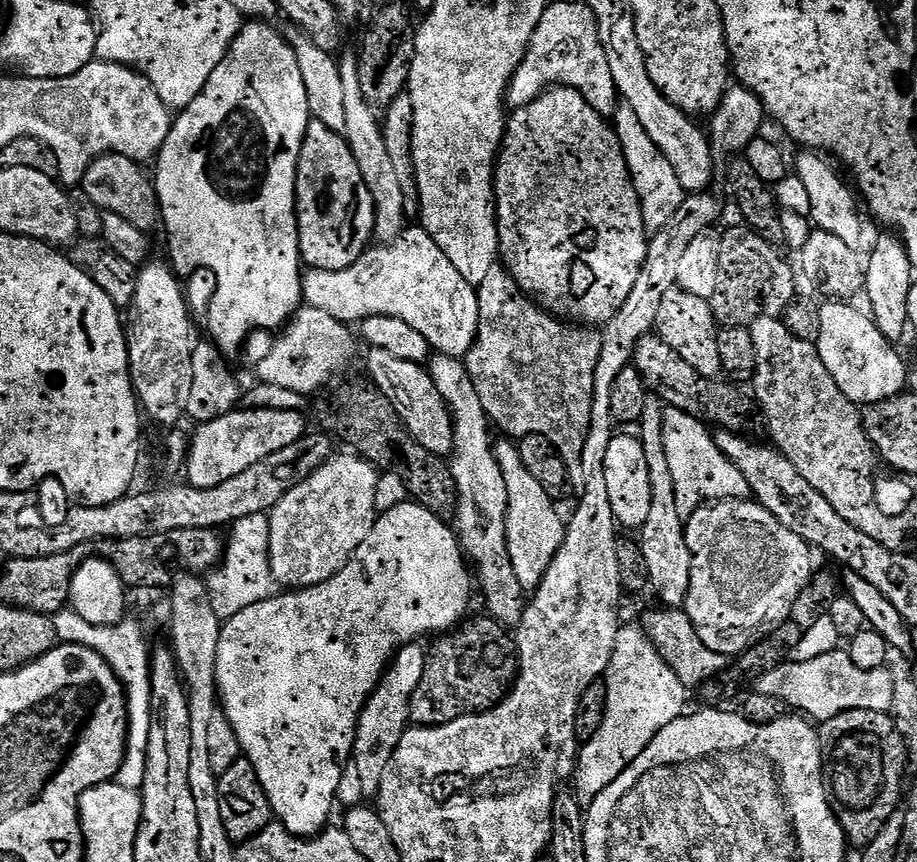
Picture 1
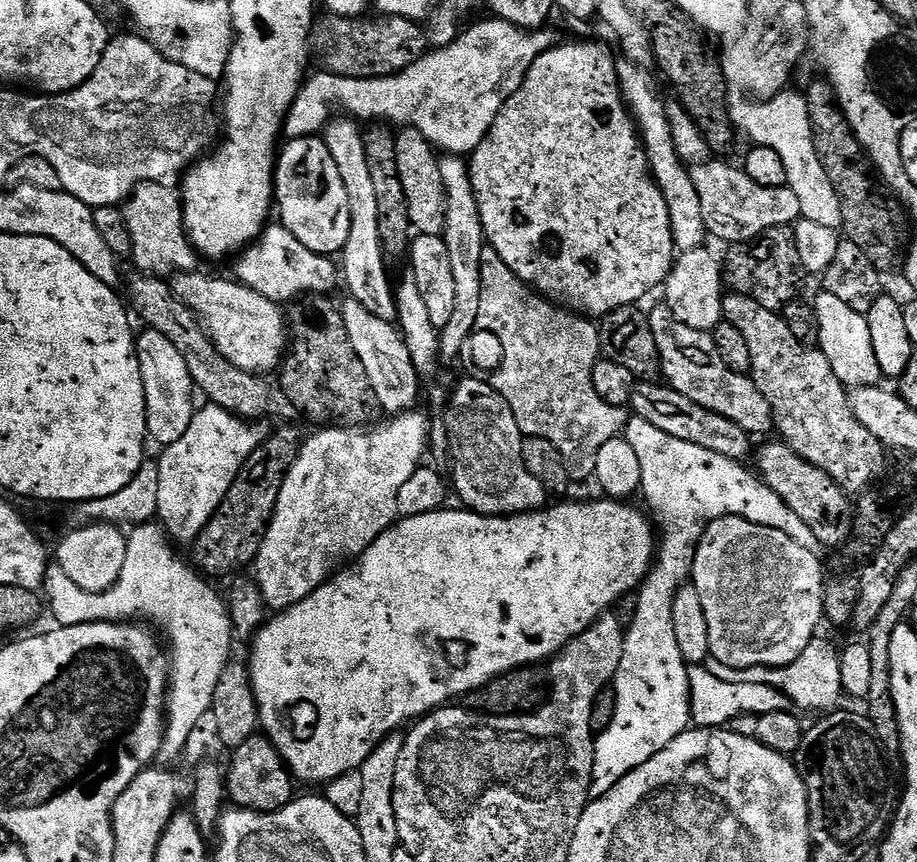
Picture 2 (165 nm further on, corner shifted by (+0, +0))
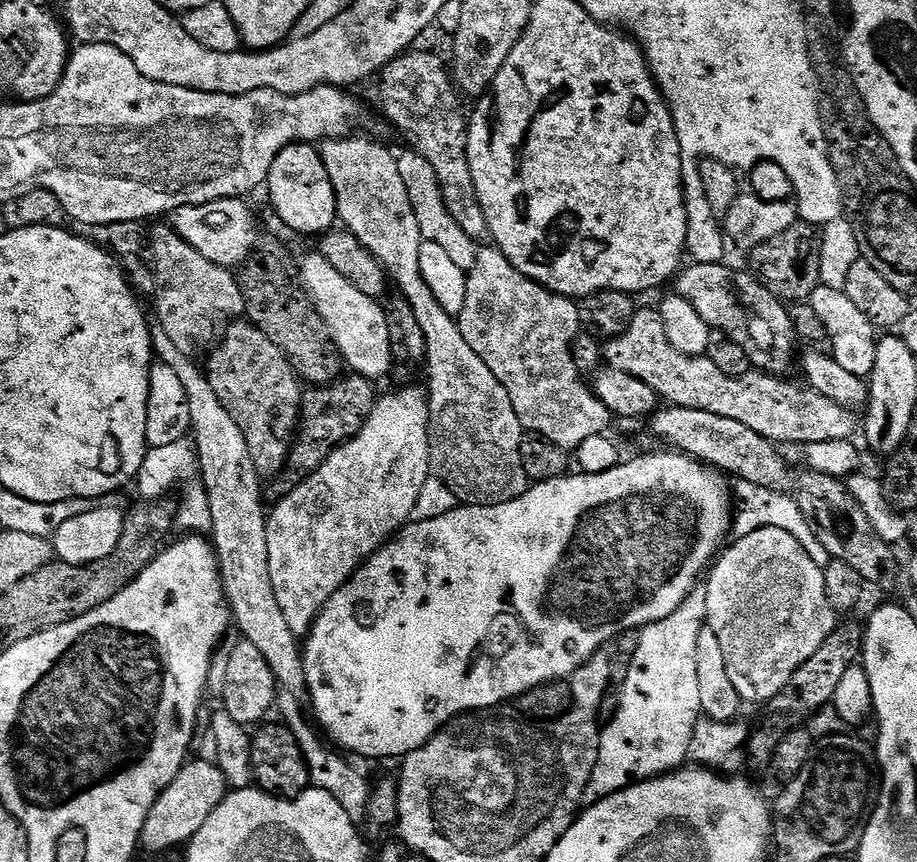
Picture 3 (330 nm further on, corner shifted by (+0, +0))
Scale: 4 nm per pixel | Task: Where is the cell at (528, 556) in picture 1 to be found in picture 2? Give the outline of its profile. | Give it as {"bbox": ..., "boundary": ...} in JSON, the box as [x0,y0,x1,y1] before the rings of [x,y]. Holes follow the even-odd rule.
{"bbox":[443,376,546,516],"boundary":[[[466,376],[455,390],[451,391],[449,401],[445,407],[443,421],[447,428],[448,456],[452,466],[450,484],[460,495],[460,500],[465,509],[480,512],[484,516],[517,516],[519,512],[534,512],[545,507],[546,493],[542,482],[526,470],[522,459],[522,442],[524,435],[518,426],[517,419],[510,404],[498,394],[486,380],[478,376]]]}

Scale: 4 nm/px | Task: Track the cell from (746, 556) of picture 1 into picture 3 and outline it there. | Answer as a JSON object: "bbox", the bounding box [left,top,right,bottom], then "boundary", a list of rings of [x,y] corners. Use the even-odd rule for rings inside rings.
{"bbox":[703,528,838,706],"boundary":[[[763,528],[733,541],[717,555],[706,573],[703,585],[708,611],[706,624],[714,630],[722,645],[726,675],[730,682],[734,682],[734,690],[738,690],[741,701],[748,703],[749,700],[763,706],[780,693],[786,682],[790,682],[790,674],[794,674],[806,658],[818,654],[818,646],[822,646],[838,627],[838,614],[830,602],[826,602],[824,570],[814,563],[810,554],[806,554],[794,534],[786,534],[786,530],[777,528]]]}

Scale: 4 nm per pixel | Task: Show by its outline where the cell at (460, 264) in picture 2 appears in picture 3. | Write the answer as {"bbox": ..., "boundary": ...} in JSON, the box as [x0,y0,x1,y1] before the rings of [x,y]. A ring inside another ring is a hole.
{"bbox":[266,386,430,638],"boundary":[[[404,386],[396,390],[400,392],[392,392],[389,396],[381,395],[372,407],[372,413],[368,416],[368,421],[364,423],[360,433],[352,437],[351,440],[347,440],[345,444],[341,444],[339,448],[335,448],[330,454],[330,458],[326,458],[326,462],[322,462],[322,466],[313,476],[307,476],[287,496],[279,497],[278,503],[280,505],[273,512],[271,509],[268,516],[268,529],[266,530],[266,554],[270,564],[270,582],[274,586],[274,598],[278,598],[278,607],[282,609],[282,615],[286,617],[286,626],[290,626],[290,630],[298,638],[307,637],[308,631],[311,630],[312,624],[326,606],[328,599],[355,574],[356,569],[369,556],[373,556],[376,551],[384,547],[395,533],[412,520],[414,501],[418,498],[419,491],[422,490],[422,482],[426,482],[430,475],[428,464],[430,458],[430,450],[428,449],[428,389],[424,386],[416,387]]]}

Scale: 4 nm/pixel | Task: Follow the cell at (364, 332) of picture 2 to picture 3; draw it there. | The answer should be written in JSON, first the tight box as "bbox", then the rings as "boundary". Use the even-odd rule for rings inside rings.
{"bbox":[298,254,392,382],"boundary":[[[319,254],[308,256],[304,265],[299,265],[298,280],[304,290],[304,295],[312,301],[312,307],[324,320],[328,333],[336,351],[340,353],[341,361],[348,364],[357,376],[365,376],[373,382],[380,382],[392,370],[392,355],[390,354],[390,330],[386,326],[386,314],[383,307],[373,297],[362,294],[326,258]]]}

